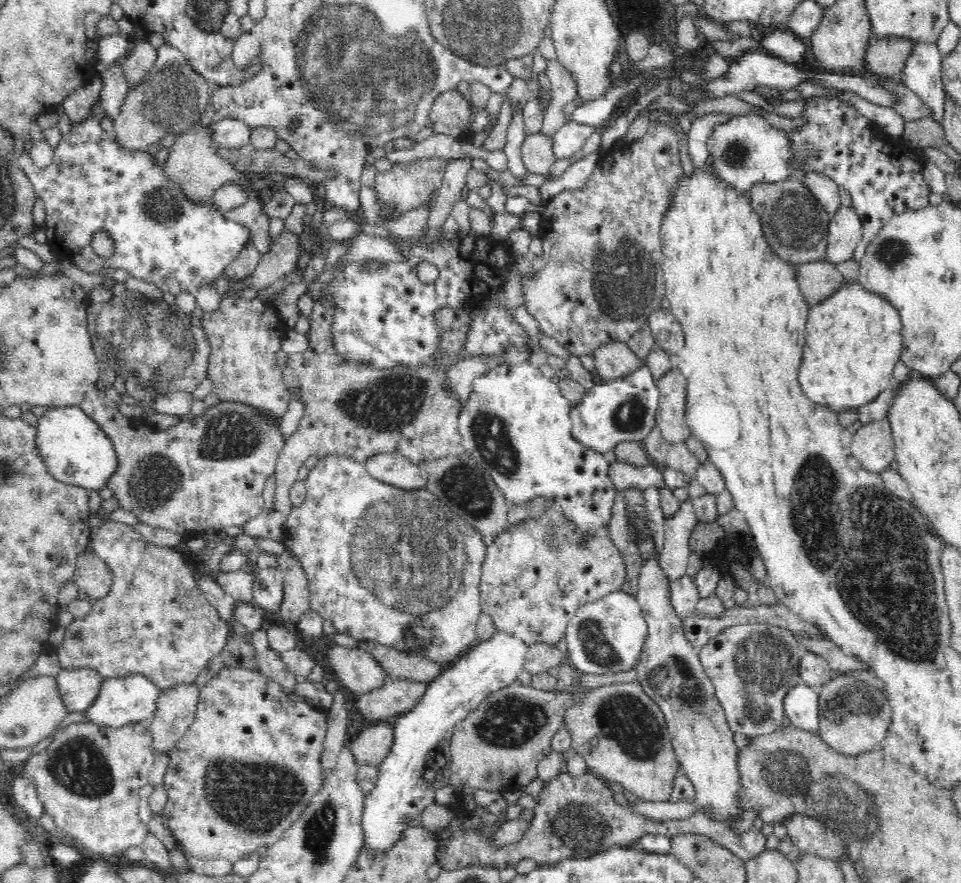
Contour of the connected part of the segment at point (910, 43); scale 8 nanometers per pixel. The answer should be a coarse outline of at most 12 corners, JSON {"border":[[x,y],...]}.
{"border":[[873,36],[865,54],[878,73],[901,77],[917,41]]}

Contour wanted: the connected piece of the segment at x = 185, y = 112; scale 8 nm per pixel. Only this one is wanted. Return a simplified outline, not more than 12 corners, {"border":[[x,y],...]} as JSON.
{"border":[[165,43],[113,120],[120,152],[195,128],[211,89]]}

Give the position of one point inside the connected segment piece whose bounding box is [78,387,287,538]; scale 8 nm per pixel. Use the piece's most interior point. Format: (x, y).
(209, 471)

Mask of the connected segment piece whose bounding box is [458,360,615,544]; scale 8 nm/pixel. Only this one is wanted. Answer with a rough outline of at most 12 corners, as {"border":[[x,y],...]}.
{"border":[[528,360],[472,379],[465,454],[509,504],[542,496],[576,544],[608,526],[610,464]]}

